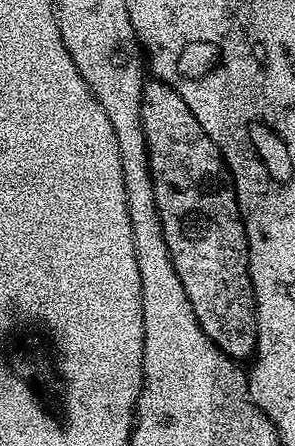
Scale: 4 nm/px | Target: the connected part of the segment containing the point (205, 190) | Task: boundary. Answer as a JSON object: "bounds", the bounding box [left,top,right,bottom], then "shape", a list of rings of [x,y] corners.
{"bounds":[142,77,256,361],"shape":[[[155,77],[149,78],[142,89],[142,129],[148,146],[150,177],[154,185],[154,201],[162,221],[166,249],[174,261],[174,269],[190,297],[198,325],[214,341],[223,355],[237,361],[251,360],[256,350],[256,298],[252,292],[252,278],[248,268],[248,238],[240,206],[236,200],[236,187],[220,150],[206,137],[206,129],[198,125],[198,117],[190,113],[190,105],[178,97],[170,85]]]}

